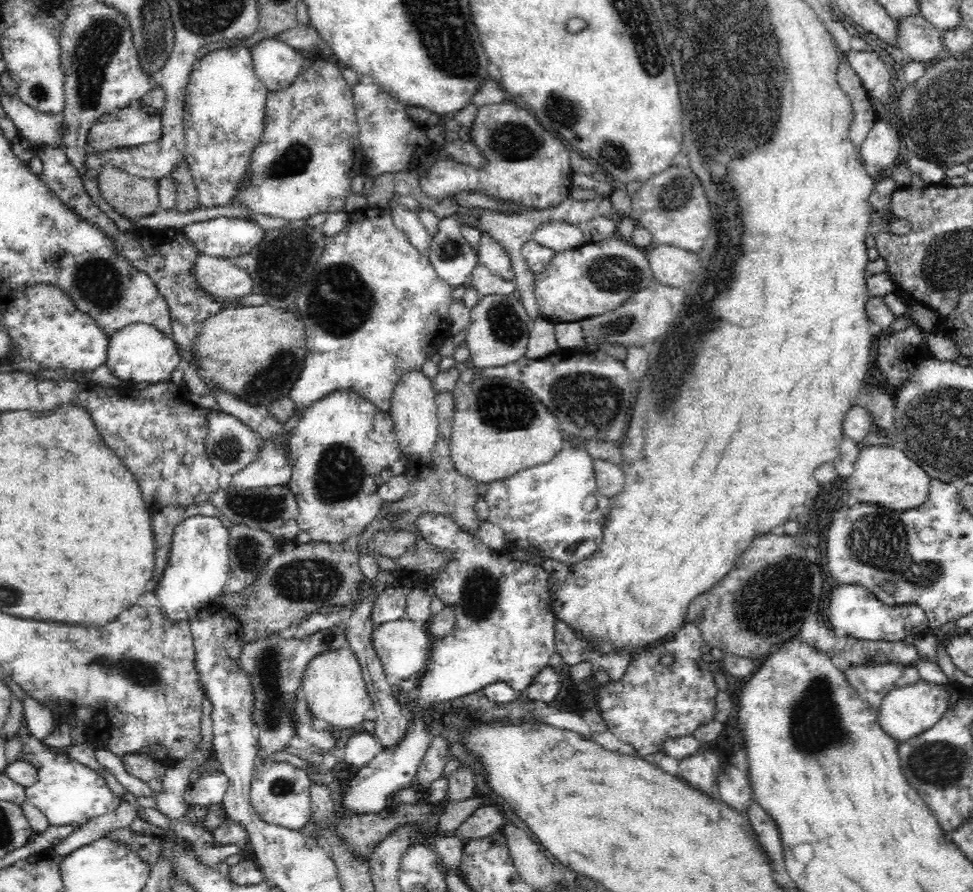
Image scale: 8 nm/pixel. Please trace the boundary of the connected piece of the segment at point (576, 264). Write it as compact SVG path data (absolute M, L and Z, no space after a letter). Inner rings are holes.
M616 236L555 253L548 267L535 276L539 314L554 324L602 316L620 308L638 290L650 286L654 276L642 248Z

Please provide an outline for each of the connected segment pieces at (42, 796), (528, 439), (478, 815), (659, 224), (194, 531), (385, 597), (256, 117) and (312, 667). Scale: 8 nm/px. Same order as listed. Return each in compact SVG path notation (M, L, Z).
M22 720L22 726L15 736L22 744L21 754L24 761L30 762L38 772L37 782L25 788L25 796L30 804L44 814L50 825L73 824L78 828L92 818L108 814L118 808L121 800L110 791L100 773L76 760L70 760L66 754L55 754L43 740L28 735L28 723L25 720Z
M482 376L472 382L459 379L452 394L455 409L449 442L451 462L458 474L476 482L491 483L550 462L566 439L558 418L518 381Z
M498 806L478 808L462 825L455 830L455 835L465 843L469 839L484 839L496 831L502 831L504 814Z
M669 166L655 174L631 196L633 218L652 234L658 245L682 247L699 251L710 234L710 206L705 187L690 167Z
M198 515L187 518L174 527L170 558L168 558L168 564L166 564L166 568L162 572L161 581L158 582L156 589L153 590L162 605L162 610L166 611L166 614L172 620L186 619L190 621L196 618L202 606L214 603L215 598L222 594L222 589L229 577L229 552L228 526L223 517Z
M391 583L388 588L378 593L373 602L371 616L373 624L380 626L385 622L406 619L405 608L408 591L408 587L394 586Z
M228 47L220 48L206 54L204 58L194 63L190 76L187 81L185 90L185 109L183 114L184 119L184 134L186 135L186 154L185 161L189 164L191 175L193 176L193 183L198 189L198 203L200 206L226 206L235 195L236 187L239 186L239 179L243 177L244 172L247 170L248 159L250 158L251 151L258 146L259 139L263 131L263 123L266 116L266 95L267 88L264 83L255 75L253 67L253 59L251 58L250 49L246 47Z
M349 647L326 650L312 658L303 674L304 698L314 718L326 720L334 728L354 728L366 720L366 712L373 706L362 665Z

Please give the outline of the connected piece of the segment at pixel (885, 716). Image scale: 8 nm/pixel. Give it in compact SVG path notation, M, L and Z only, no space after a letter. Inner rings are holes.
M915 680L906 686L894 687L887 691L879 708L879 720L881 729L890 735L898 743L906 742L914 738L914 735L928 730L934 726L950 706L950 684L928 684Z

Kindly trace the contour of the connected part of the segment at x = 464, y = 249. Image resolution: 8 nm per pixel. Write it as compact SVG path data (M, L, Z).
M456 215L441 218L436 234L430 237L427 257L438 277L450 287L469 285L471 273L479 262L477 250L460 233Z

